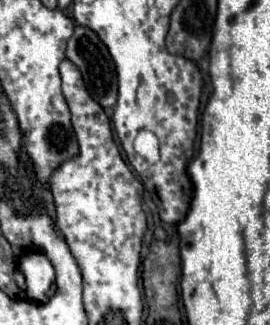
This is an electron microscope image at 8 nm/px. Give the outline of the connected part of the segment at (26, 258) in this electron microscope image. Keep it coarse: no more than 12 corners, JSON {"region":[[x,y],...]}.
{"region":[[40,251],[20,259],[26,277],[26,297],[48,301],[54,285],[54,269]]}

